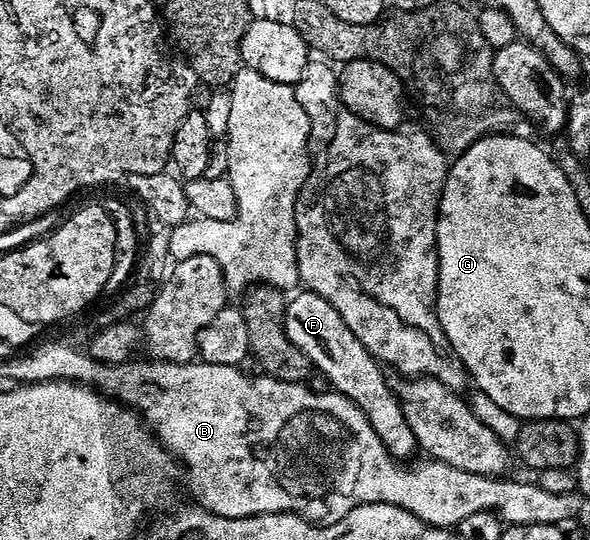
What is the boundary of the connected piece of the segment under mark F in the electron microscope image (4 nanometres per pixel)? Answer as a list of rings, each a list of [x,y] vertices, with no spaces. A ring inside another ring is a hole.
[[[302,289],[294,293],[286,304],[285,330],[291,343],[305,354],[312,369],[327,376],[332,389],[351,399],[363,416],[367,416],[371,428],[375,428],[375,436],[383,440],[389,454],[398,460],[409,460],[416,455],[413,453],[418,453],[415,432],[411,432],[411,424],[407,424],[407,416],[403,416],[403,408],[394,387],[391,382],[389,386],[385,379],[386,371],[382,363],[361,343],[359,336],[347,328],[343,316],[339,316],[330,302],[312,290]]]

